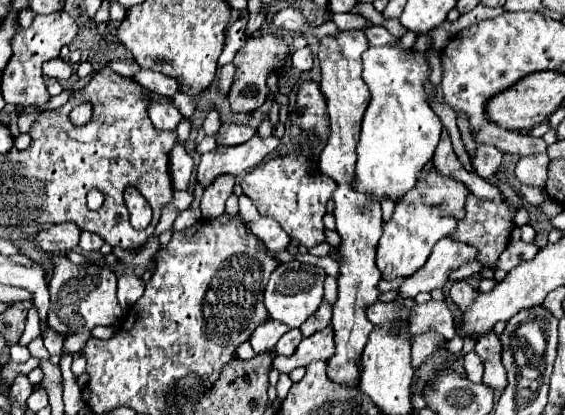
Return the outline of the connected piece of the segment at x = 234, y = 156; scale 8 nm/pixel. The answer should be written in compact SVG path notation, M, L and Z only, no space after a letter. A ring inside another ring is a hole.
M258 133L248 139L242 145L236 147L216 147L210 153L204 153L200 157L198 165L198 181L208 187L218 175L230 173L240 175L244 171L254 169L268 153L272 153L278 147L280 139L276 135L260 137Z

